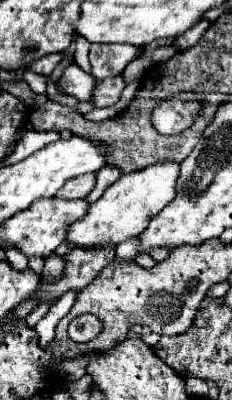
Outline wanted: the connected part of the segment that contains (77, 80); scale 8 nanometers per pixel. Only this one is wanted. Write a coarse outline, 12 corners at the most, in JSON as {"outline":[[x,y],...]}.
{"outline":[[72,63],[60,77],[64,91],[90,101],[96,79]]}

